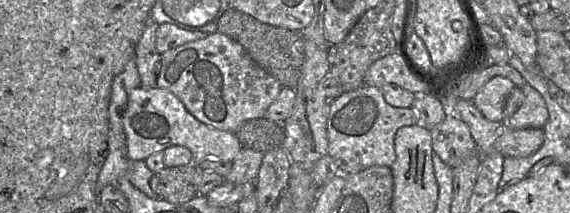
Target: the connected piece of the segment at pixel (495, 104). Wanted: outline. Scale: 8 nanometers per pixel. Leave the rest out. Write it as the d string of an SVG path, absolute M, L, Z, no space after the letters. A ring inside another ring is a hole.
M495 76L477 92L472 102L487 120L501 122L506 100L514 87L510 79Z

